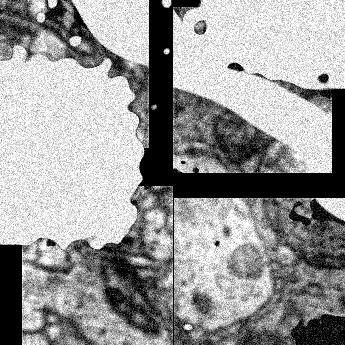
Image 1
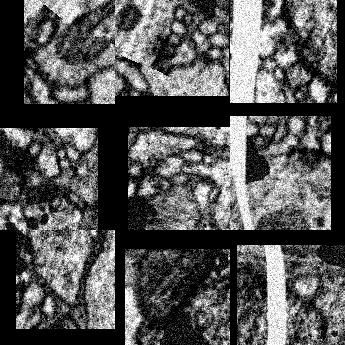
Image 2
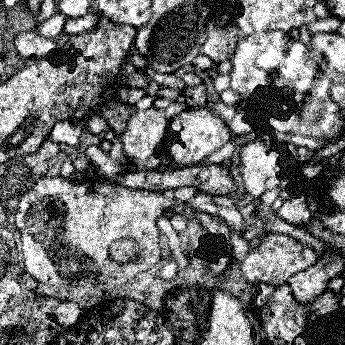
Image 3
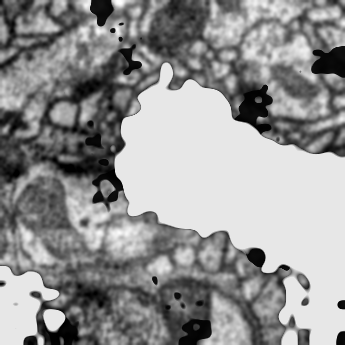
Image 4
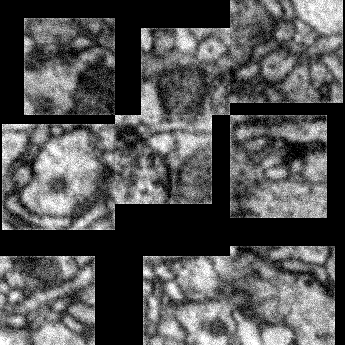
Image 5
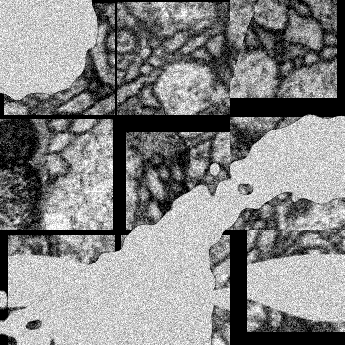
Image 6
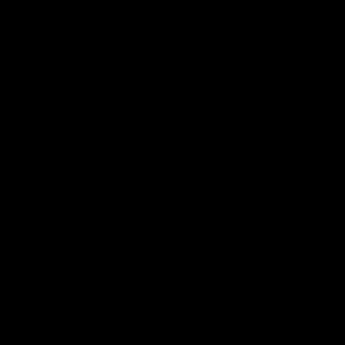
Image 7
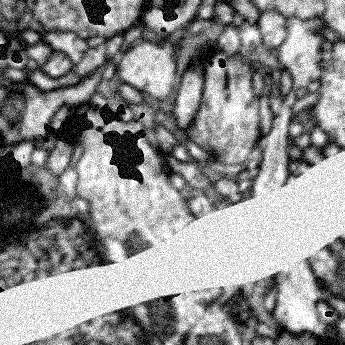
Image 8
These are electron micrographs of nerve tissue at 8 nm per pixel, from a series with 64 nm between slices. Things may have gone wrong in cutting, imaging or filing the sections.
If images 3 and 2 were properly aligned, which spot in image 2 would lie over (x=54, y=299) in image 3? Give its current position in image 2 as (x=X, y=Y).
(x=330, y=277)

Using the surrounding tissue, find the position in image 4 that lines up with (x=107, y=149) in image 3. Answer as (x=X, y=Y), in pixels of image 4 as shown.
(x=106, y=131)

